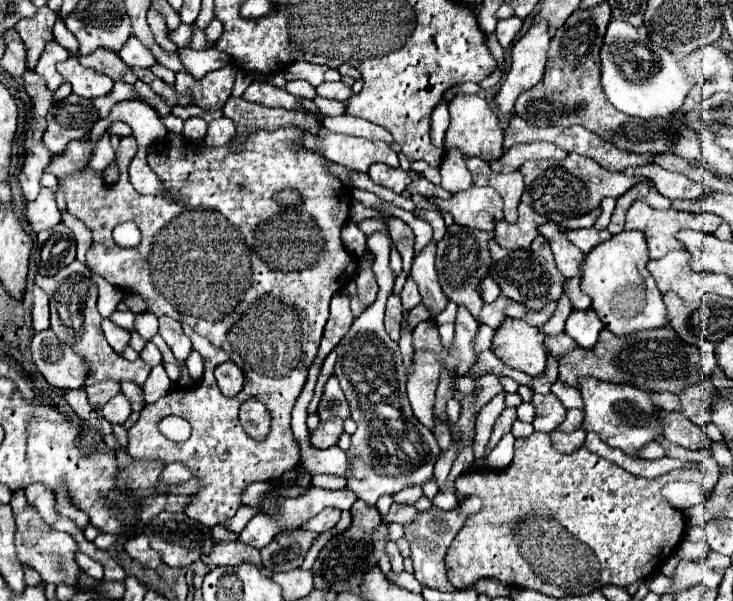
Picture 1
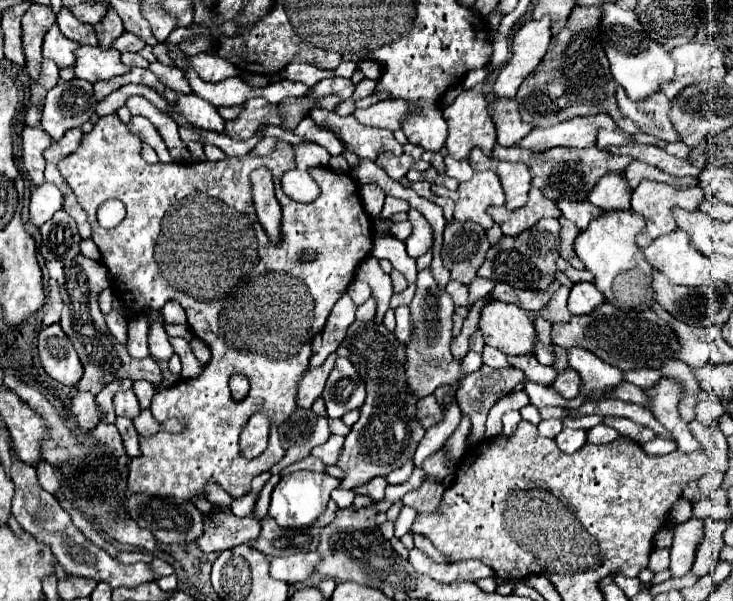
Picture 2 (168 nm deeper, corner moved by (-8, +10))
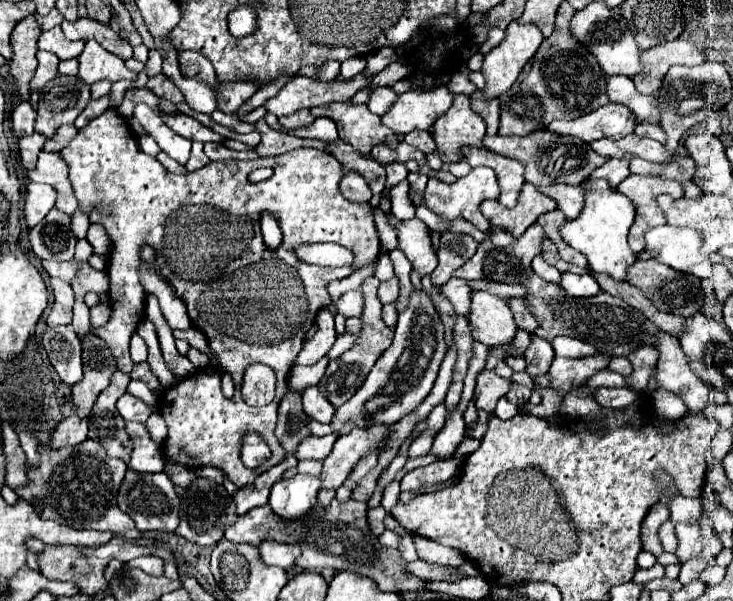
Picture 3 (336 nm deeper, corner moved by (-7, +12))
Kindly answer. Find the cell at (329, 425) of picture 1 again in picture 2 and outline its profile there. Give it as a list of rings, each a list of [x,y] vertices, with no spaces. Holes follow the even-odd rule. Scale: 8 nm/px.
[[[298,408],[288,422],[280,426],[280,438],[282,446],[286,450],[286,456],[270,468],[270,474],[282,472],[286,466],[310,456],[312,448],[320,444],[320,432],[330,438],[330,422],[326,416],[316,416],[314,412],[306,412],[304,408]]]

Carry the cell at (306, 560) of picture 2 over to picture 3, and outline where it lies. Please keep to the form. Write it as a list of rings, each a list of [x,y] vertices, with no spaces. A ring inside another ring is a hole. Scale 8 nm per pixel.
[[[263,540],[259,544],[261,558],[269,566],[279,566],[279,568],[289,568],[295,564],[295,558],[301,554],[297,544],[281,544],[275,540]]]

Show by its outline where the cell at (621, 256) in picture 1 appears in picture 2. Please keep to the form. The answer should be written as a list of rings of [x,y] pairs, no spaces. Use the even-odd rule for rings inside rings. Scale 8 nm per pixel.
[[[632,210],[626,212],[606,212],[578,234],[574,250],[584,262],[586,270],[594,274],[594,286],[604,294],[608,302],[620,306],[622,310],[644,312],[654,304],[652,274],[654,266],[644,258],[642,248],[636,246],[636,236],[644,230],[644,218]]]

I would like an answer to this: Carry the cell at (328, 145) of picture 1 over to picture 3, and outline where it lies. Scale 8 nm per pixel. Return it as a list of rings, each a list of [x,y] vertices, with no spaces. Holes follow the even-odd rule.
[[[333,102],[327,104],[329,110],[317,106],[311,108],[313,116],[327,116],[337,124],[339,138],[351,144],[357,152],[369,154],[375,144],[387,144],[389,148],[395,148],[399,144],[395,132],[387,128],[379,116],[367,110],[365,104],[353,104],[353,102]]]

